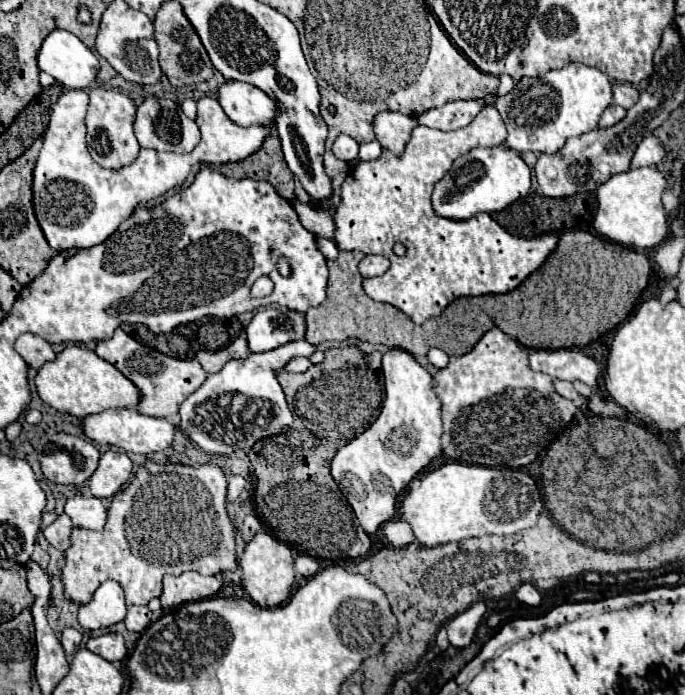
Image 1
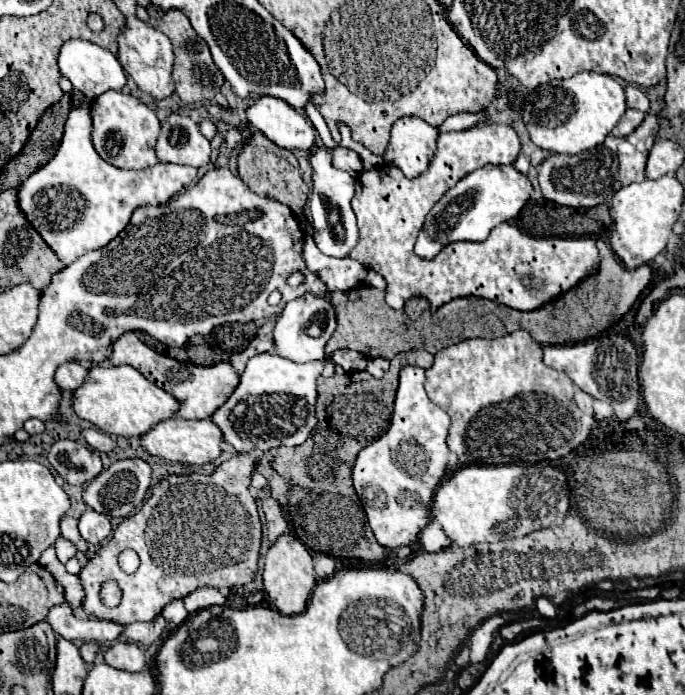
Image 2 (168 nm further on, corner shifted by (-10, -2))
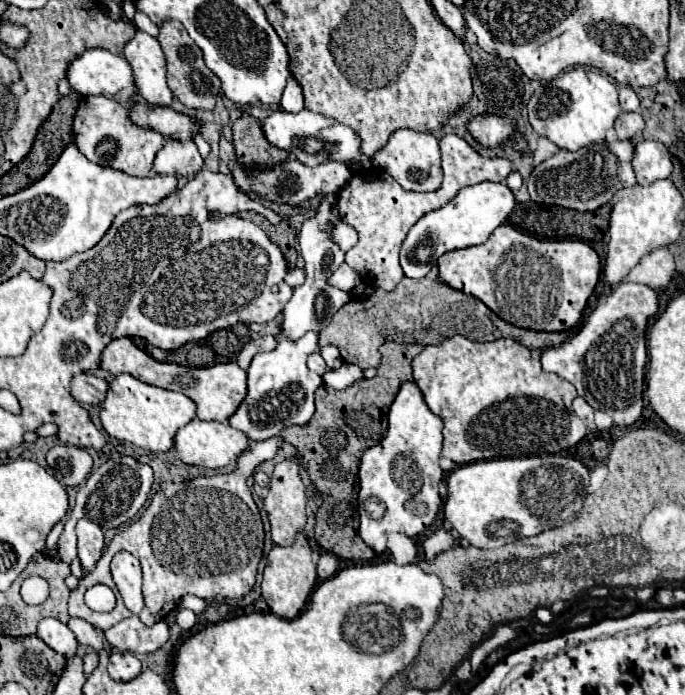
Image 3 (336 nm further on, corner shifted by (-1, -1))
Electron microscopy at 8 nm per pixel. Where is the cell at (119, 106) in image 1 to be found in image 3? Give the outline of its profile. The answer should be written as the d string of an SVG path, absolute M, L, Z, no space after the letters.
M83 97L73 121L73 141L77 149L93 163L111 167L133 177L149 177L157 151L165 145L165 139L151 131L133 125L127 119L127 107L107 97Z

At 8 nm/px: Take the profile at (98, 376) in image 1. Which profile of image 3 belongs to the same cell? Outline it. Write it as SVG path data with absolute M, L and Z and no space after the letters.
M117 375L109 383L111 389L105 401L99 405L101 423L103 429L119 441L127 441L135 447L143 447L155 453L167 453L173 449L173 439L177 431L197 417L195 403L183 393L141 383L131 375Z

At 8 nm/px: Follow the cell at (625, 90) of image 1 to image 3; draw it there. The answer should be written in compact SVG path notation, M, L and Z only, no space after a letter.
M619 87L619 103L623 111L639 111L639 97L631 87Z

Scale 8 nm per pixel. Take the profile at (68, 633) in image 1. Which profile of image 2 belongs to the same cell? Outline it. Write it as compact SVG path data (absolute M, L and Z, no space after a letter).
M84 642L84 644L80 644L80 654L82 654L82 658L84 658L84 662L88 666L94 664L98 652L100 652L100 644L96 644L96 642Z

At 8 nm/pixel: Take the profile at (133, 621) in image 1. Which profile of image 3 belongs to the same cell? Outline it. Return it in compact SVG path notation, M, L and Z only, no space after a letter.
M129 617L105 631L105 639L113 649L135 655L149 655L159 651L169 641L169 635L171 629L165 621L147 627L137 617Z

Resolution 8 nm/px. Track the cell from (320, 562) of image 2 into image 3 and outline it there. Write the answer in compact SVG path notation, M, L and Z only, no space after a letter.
M321 553L319 557L319 563L317 563L317 573L319 573L319 579L325 581L329 577L333 577L339 569L339 559L333 555L333 553Z

